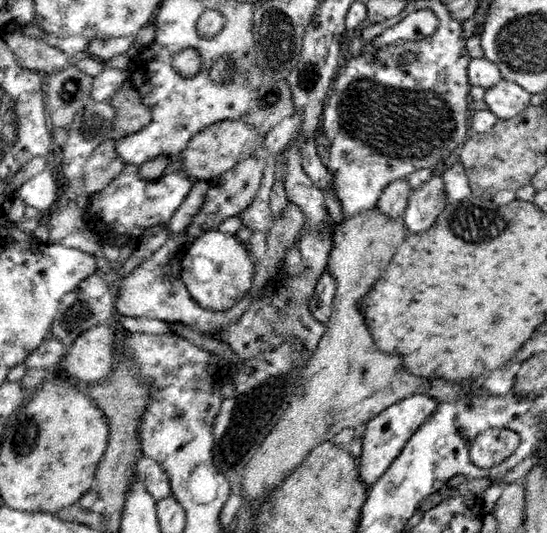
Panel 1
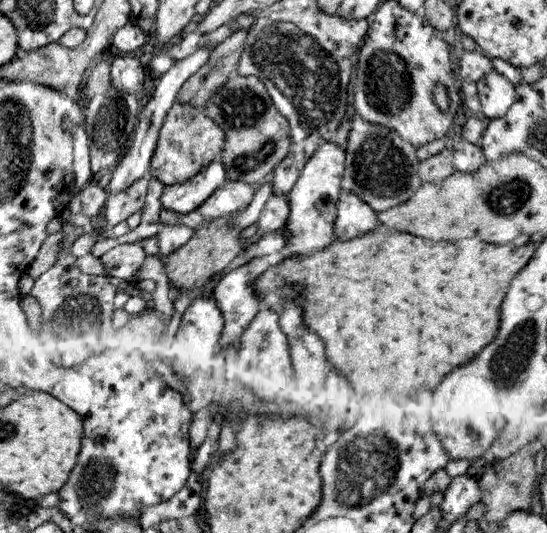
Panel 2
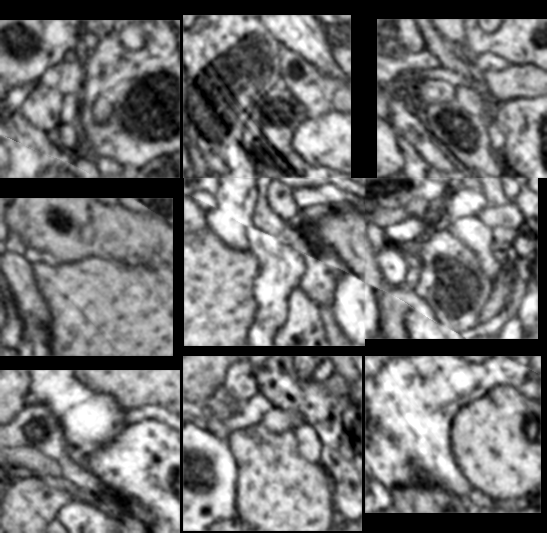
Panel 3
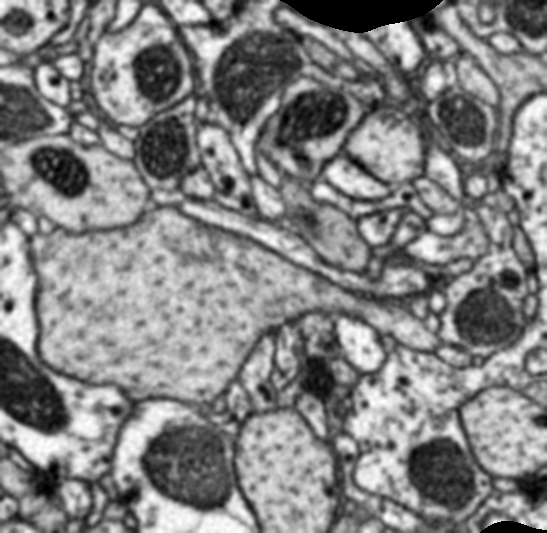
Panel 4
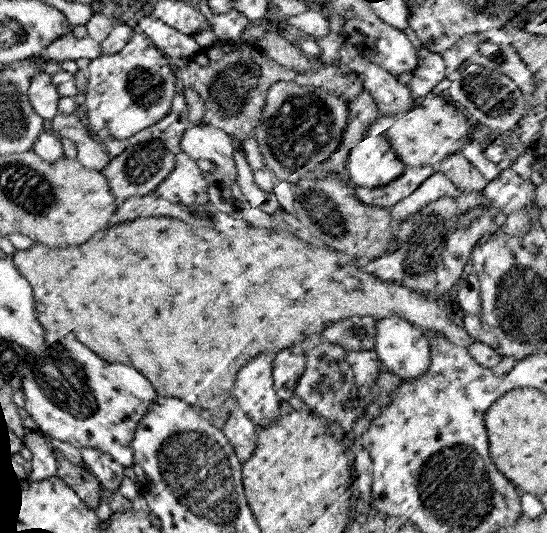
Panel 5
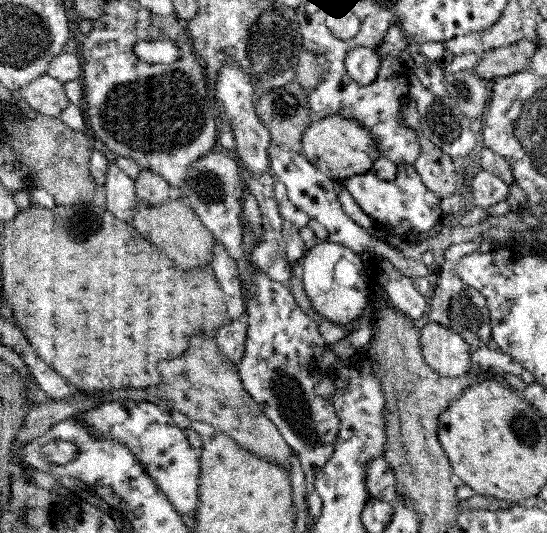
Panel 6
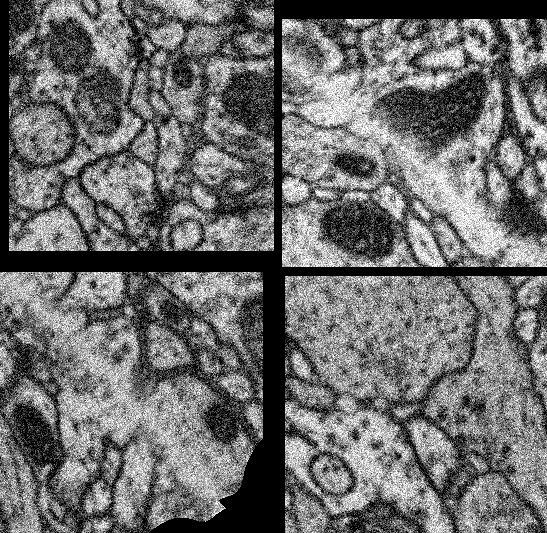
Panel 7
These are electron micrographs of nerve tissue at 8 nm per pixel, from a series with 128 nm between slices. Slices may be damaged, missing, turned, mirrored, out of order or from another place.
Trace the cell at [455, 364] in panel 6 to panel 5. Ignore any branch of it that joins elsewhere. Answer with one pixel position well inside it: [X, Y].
[182, 298]

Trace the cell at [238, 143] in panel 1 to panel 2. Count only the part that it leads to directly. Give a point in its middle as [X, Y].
[187, 142]

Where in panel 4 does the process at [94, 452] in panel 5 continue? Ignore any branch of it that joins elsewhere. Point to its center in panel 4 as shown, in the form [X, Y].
[76, 495]

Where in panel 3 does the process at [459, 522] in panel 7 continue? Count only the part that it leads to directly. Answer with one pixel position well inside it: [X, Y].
[290, 505]

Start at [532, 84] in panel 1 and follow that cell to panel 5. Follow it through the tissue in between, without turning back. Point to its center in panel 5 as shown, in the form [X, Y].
[11, 28]

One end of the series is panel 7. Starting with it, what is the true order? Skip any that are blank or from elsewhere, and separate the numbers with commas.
7, 1, 6, 3, 2, 4, 5

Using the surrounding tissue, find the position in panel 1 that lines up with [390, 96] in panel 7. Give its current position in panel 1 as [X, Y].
[438, 89]

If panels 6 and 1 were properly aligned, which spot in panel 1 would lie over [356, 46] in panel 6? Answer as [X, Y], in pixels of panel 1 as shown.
[199, 48]

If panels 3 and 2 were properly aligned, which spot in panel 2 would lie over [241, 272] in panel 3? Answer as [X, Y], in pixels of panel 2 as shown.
[334, 279]

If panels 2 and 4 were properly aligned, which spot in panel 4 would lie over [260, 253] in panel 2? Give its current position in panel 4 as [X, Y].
[287, 250]

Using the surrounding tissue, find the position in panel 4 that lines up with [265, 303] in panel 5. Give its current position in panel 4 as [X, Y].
[258, 306]

